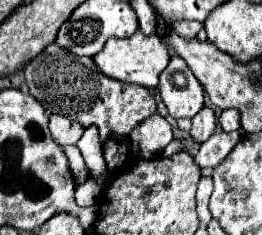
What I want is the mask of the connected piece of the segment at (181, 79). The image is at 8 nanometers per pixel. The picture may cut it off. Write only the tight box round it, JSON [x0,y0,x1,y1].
[158,55,204,119]

